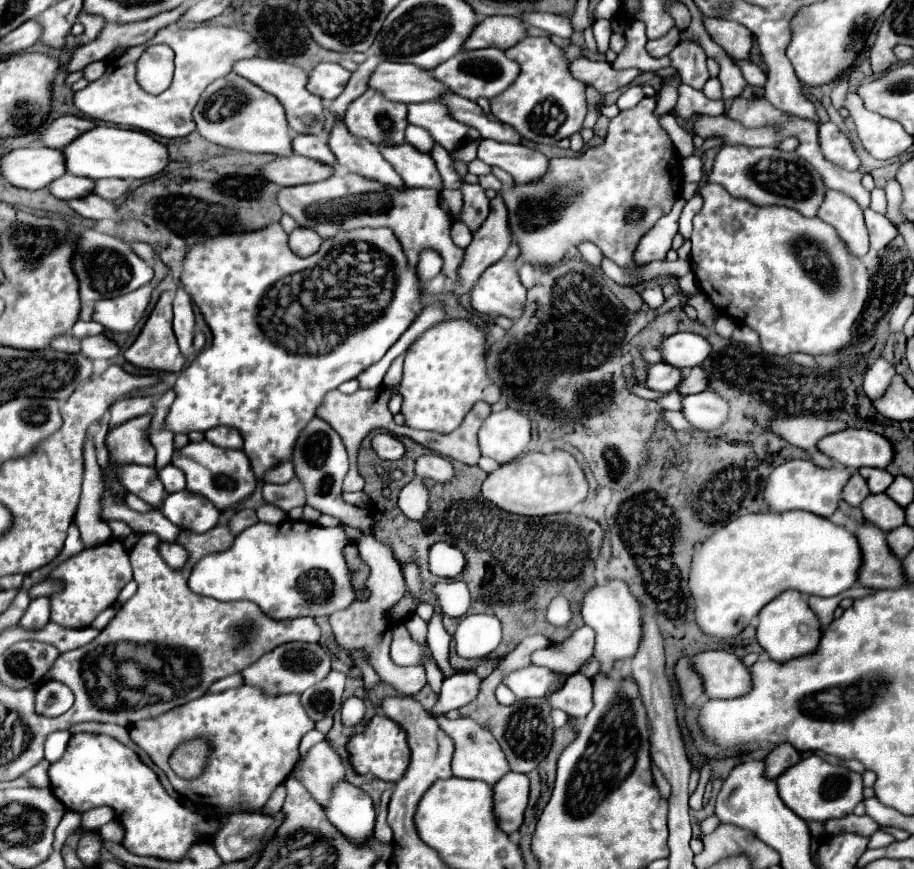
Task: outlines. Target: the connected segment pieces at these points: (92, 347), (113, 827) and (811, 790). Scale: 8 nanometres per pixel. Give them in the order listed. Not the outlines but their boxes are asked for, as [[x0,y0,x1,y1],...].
[[80,335,120,359],[98,819,124,843],[778,755,864,821]]

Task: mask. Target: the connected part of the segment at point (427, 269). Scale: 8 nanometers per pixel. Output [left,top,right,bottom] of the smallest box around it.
[418,249,442,283]

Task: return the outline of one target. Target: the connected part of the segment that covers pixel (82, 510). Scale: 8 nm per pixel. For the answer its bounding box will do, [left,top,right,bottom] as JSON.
[76,435,112,547]

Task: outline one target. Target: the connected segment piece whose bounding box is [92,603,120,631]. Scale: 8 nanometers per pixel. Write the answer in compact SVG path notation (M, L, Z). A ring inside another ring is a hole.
M114 603L110 609L102 611L102 613L98 615L98 619L92 623L92 627L94 627L94 629L98 629L98 631L102 631L102 629L108 625L108 621L118 613L118 609L120 609L120 603Z

